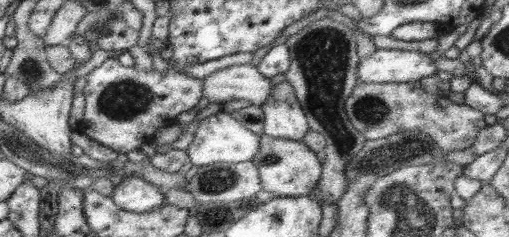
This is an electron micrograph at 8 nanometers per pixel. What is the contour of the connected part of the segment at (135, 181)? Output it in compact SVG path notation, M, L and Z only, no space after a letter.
M124 175L121 182L114 186L111 198L120 209L140 213L165 203L165 192L135 175Z

